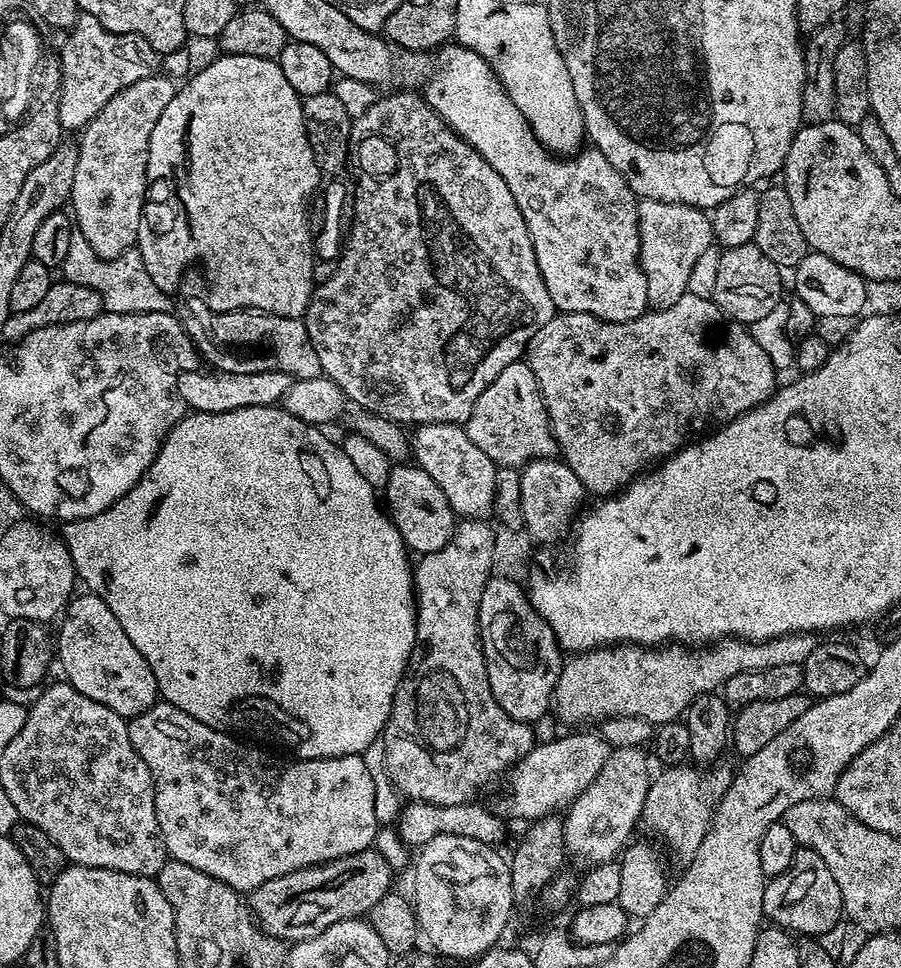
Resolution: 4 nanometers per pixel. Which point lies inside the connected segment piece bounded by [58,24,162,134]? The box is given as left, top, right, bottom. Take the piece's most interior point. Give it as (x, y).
(94, 67)

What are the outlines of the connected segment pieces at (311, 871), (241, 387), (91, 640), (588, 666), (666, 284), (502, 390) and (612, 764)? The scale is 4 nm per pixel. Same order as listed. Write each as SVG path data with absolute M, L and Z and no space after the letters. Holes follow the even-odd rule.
M369 850L367 852L355 852L349 856L343 856L338 860L332 860L328 864L316 864L312 868L299 868L294 870L290 874L282 874L278 878L274 878L270 882L262 882L262 886L255 888L253 892L247 893L246 903L248 909L252 912L252 919L260 925L260 929L266 933L267 936L273 936L275 940L283 940L285 942L295 942L297 940L309 940L314 938L318 934L322 934L322 930L328 928L328 922L324 922L328 916L326 912L296 912L298 906L290 904L292 896L298 894L298 892L304 892L308 888L314 888L314 886L320 886L328 880L342 880L342 878L348 878L350 874L354 874L358 870L358 874L362 870L368 870L368 866L372 866L372 874L374 874L374 864L378 864L380 868L380 878L386 880L386 874L384 874L384 868L390 863L389 857L385 856L376 850ZM316 918L316 924L314 926L300 926L302 922L308 922Z
M185 370L176 378L175 395L189 404L192 412L229 412L263 404L277 405L290 390L293 379L285 372L200 372Z
M77 595L69 603L66 616L72 620L65 622L60 640L58 636L58 664L64 667L68 675L65 676L67 683L81 683L80 648L88 648L88 660L92 663L91 696L125 718L150 710L158 702L158 689L146 658L142 658L142 654L138 654L138 646L126 638L126 630L122 630L122 622L114 618L110 606L106 606L100 596L83 595Z
M812 634L779 636L759 642L727 639L717 639L712 642L717 644L700 648L697 652L691 652L688 646L627 643L573 655L565 663L556 683L554 712L568 724L580 724L583 720L603 722L610 716L637 716L653 726L668 724L671 720L681 719L698 697L723 689L725 682L734 678L734 674L800 664L802 658L818 645L817 637Z
M645 199L637 203L636 213L640 219L640 269L648 283L648 303L653 309L669 308L686 295L694 262L714 244L711 215L689 204Z
M524 358L510 362L510 366L506 366L506 370L502 370L502 374L498 374L498 378L494 378L494 382L486 386L486 390L482 390L466 422L466 431L470 442L474 442L474 446L478 446L478 450L482 450L482 454L486 454L486 458L490 458L497 466L505 464L506 467L515 469L527 464L529 460L547 460L555 457L558 452L552 423L538 386L538 378Z
M612 748L609 758L598 776L570 805L569 816L564 820L564 842L572 852L589 865L611 864L624 852L628 835L641 823L644 800L654 779L648 773L649 757L642 752L636 756L636 748Z

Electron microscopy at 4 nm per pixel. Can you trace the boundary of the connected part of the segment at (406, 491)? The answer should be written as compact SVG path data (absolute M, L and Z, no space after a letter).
M397 463L388 479L386 495L386 511L402 534L405 548L416 554L427 554L438 551L450 542L458 516L452 513L453 501L449 493L442 490L433 473L427 472L422 466L411 468L408 464Z

